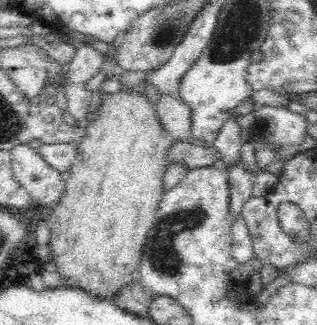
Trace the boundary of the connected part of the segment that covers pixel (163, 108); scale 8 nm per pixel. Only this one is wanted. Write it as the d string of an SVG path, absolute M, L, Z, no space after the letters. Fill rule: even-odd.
M175 95L161 96L156 102L156 112L161 125L169 132L173 143L191 142L191 109Z

